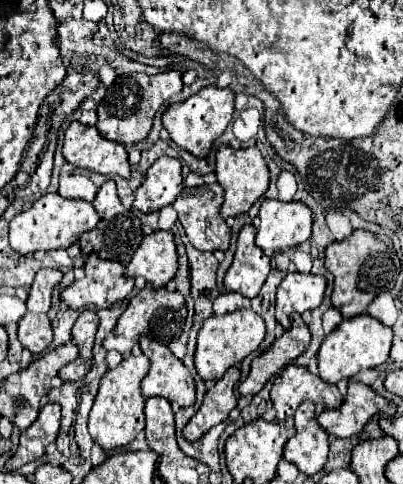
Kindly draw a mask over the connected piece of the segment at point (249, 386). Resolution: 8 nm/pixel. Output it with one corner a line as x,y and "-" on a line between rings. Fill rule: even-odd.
300,314
290,316
292,328
284,332
282,338
274,340
274,344
262,354
252,360
252,368
248,378
238,386
238,392
242,396
254,396
262,390
262,386
278,374
278,370
284,370
288,364
292,364
310,344
310,332

